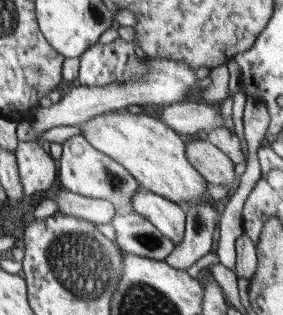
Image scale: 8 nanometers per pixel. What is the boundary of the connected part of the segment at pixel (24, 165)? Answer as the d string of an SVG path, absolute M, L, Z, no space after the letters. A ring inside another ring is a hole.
M18 141L16 149L17 170L23 192L34 195L51 190L57 180L53 158L45 152L40 141Z

